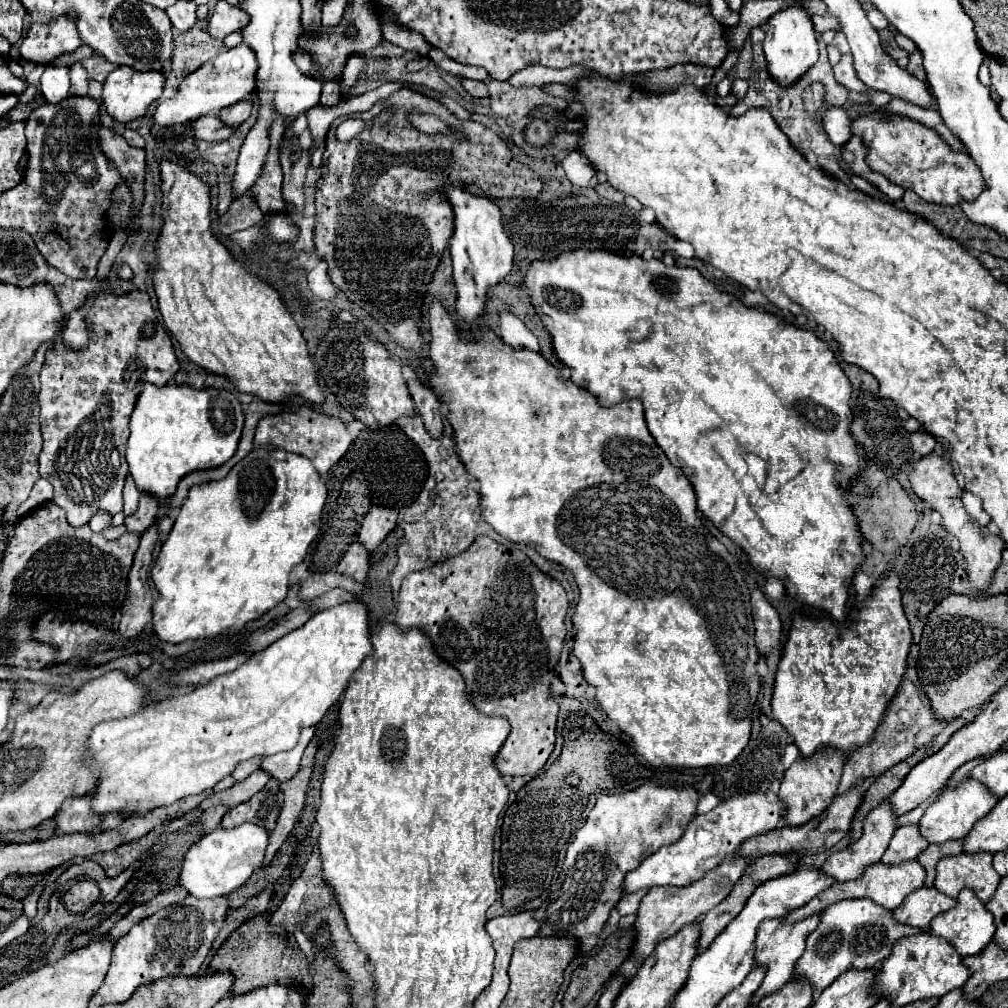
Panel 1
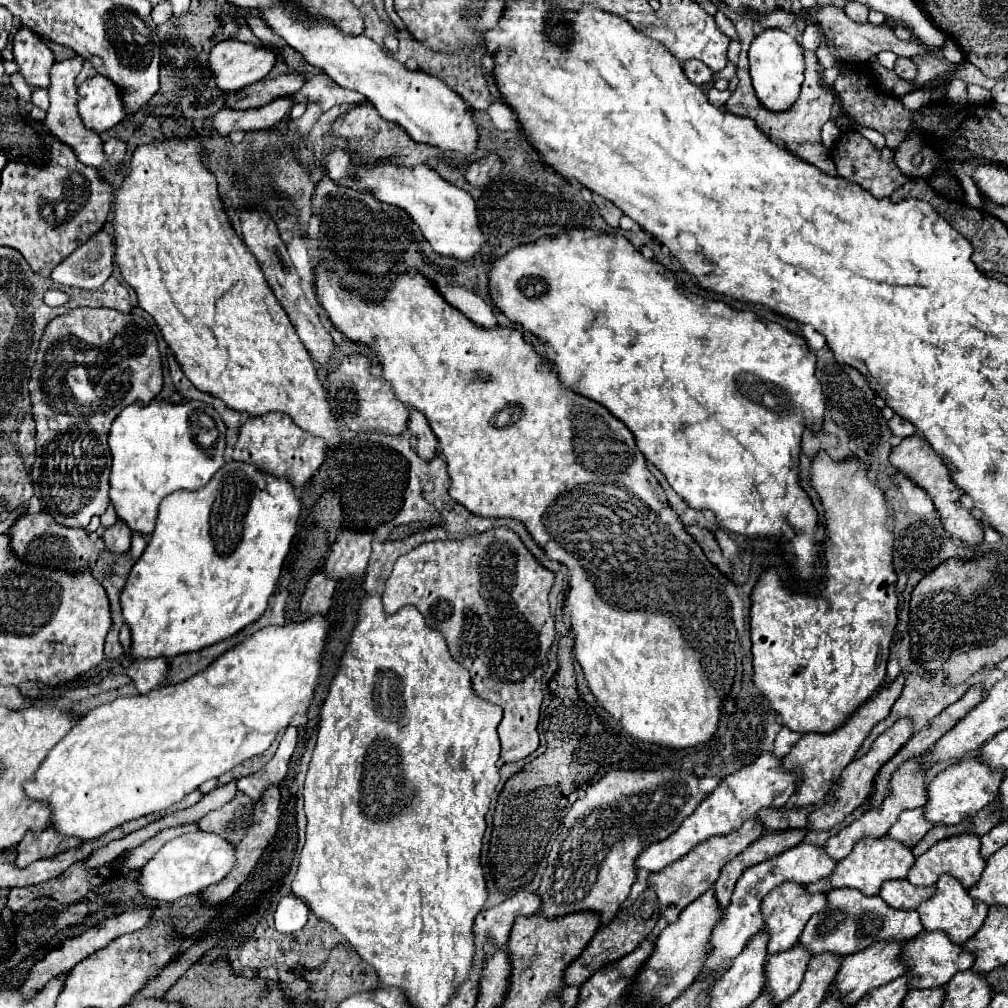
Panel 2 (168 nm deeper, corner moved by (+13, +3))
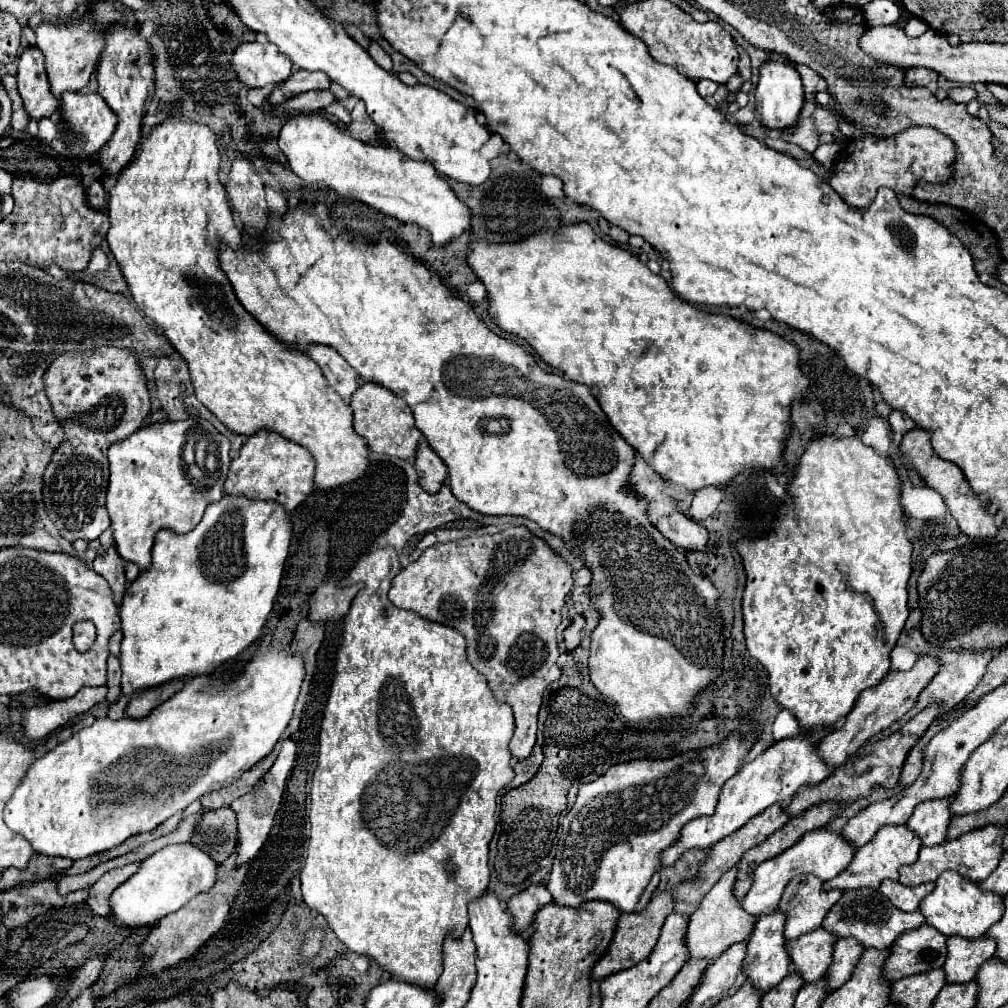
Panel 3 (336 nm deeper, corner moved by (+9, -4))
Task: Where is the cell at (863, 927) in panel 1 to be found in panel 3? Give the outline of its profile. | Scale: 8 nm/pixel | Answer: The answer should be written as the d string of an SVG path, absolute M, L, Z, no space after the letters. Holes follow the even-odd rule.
M849 889L843 893L837 905L833 905L831 913L823 921L823 927L835 933L837 937L855 937L857 941L863 943L865 949L869 947L887 949L893 945L893 941L901 933L909 929L917 929L923 923L925 923L925 917L921 915L921 911L905 913L897 909L889 899L885 899L877 889Z

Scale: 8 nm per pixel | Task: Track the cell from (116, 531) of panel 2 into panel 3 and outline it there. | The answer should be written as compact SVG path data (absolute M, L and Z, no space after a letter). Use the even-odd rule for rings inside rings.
M115 547L109 549L109 553L105 553L105 557L97 557L93 561L93 571L103 575L113 591L113 601L117 607L121 607L123 595L127 591L127 581L125 581L125 561L119 557L119 553L115 551Z

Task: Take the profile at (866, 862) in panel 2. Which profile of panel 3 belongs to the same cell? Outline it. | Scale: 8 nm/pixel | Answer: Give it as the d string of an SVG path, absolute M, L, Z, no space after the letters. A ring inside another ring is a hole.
M885 825L881 831L877 831L877 835L869 843L857 849L853 861L843 873L825 883L825 889L861 889L861 887L877 889L883 879L897 881L899 867L915 863L919 849L921 849L921 839L913 829L909 829L907 825Z

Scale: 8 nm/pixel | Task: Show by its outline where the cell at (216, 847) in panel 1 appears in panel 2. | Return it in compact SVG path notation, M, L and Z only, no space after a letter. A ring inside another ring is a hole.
M191 832L167 842L147 864L141 868L143 894L159 902L175 902L189 894L201 894L207 886L221 882L235 866L235 844L211 832Z

